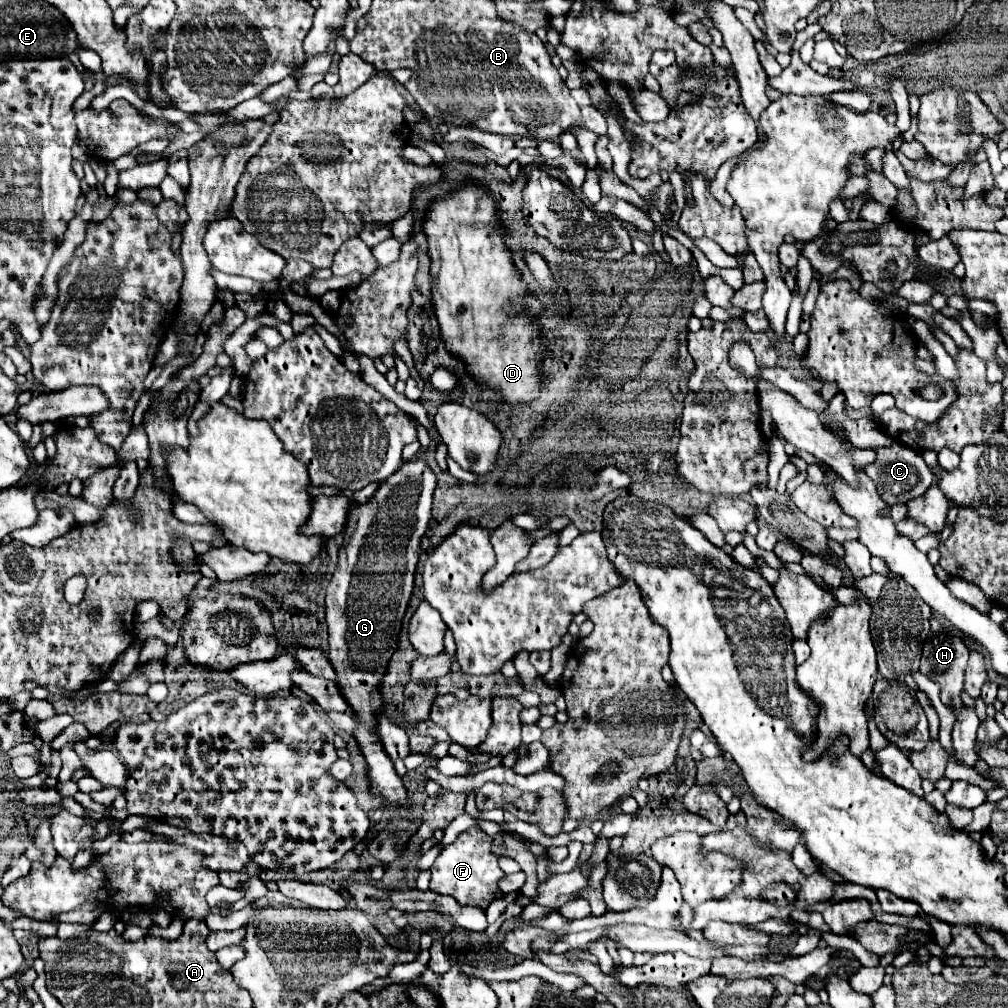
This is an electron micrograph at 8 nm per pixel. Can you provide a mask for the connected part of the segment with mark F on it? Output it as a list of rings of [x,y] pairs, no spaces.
[[[471,827],[457,835],[457,839],[447,845],[441,855],[431,865],[431,891],[439,895],[451,895],[461,905],[481,905],[487,907],[491,895],[499,889],[497,881],[503,877],[503,871],[497,865],[497,857],[491,853],[491,837],[479,827]]]

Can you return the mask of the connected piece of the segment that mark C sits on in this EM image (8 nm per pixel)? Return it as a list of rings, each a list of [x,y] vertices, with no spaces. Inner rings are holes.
[[[893,443],[891,447],[875,449],[875,453],[877,453],[875,461],[869,463],[865,471],[871,477],[871,481],[875,481],[875,487],[879,489],[879,497],[883,497],[889,505],[907,503],[911,497],[923,495],[929,489],[929,485],[933,483],[933,475],[929,471],[929,467],[925,465],[923,457],[915,449],[911,449],[903,443]]]

